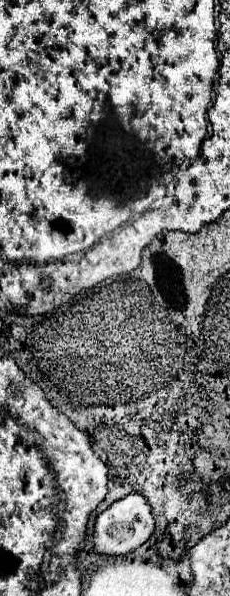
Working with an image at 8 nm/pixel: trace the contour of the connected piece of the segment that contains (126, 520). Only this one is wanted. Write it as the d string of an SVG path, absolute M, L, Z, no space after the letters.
M133 492L117 500L97 516L93 546L95 546L95 552L99 554L129 554L135 548L139 548L143 542L147 542L153 530L155 530L155 518L151 512L151 504L145 500L143 494Z

